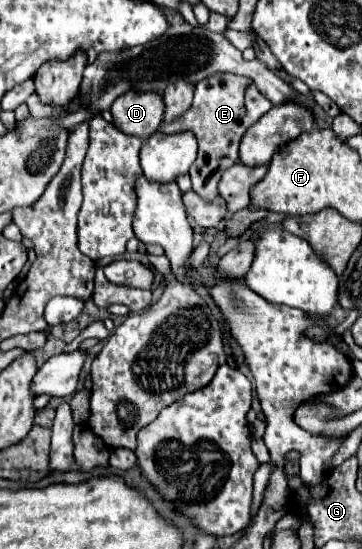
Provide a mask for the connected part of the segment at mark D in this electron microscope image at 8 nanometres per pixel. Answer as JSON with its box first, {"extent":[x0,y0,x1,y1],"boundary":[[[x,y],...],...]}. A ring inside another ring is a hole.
{"extent":[111,92,165,136],"boundary":[[[125,92],[111,106],[115,126],[129,136],[149,136],[163,122],[165,104],[159,92]]]}

